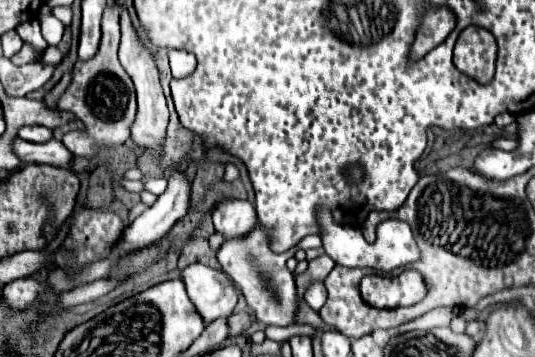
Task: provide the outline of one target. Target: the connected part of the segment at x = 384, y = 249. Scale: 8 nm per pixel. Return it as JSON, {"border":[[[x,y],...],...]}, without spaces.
{"border":[[[318,210],[318,222],[322,224],[322,242],[326,254],[340,266],[346,268],[372,268],[380,272],[390,272],[394,268],[412,264],[420,260],[420,250],[410,232],[410,226],[400,220],[386,220],[378,226],[378,238],[374,244],[368,244],[358,228],[340,226],[332,220],[332,214],[326,210]]]}

